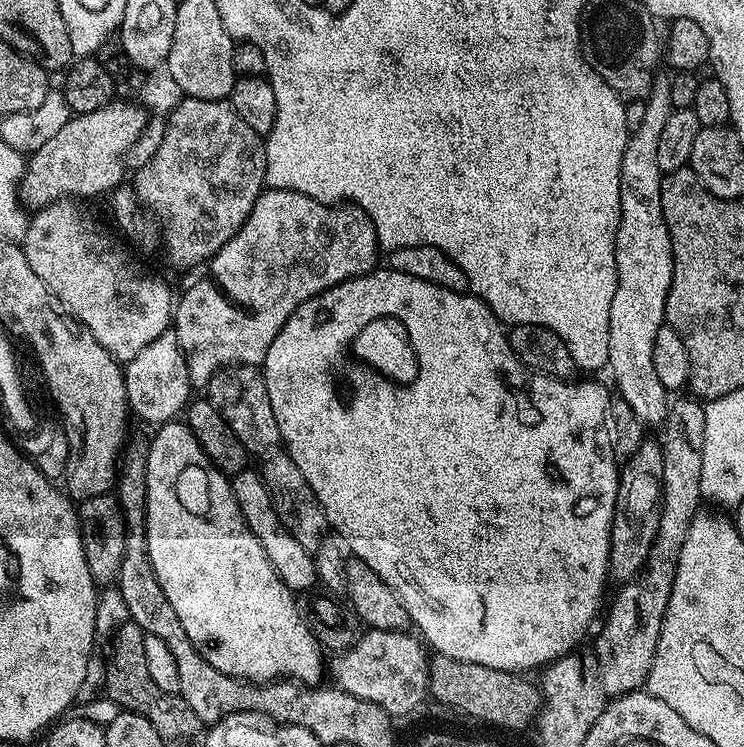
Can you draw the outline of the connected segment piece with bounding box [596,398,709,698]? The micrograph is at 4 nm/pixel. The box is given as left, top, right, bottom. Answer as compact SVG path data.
M673 399L669 403L668 417L662 425L664 502L660 506L658 534L652 543L652 553L648 555L642 574L625 583L621 587L624 589L613 598L608 608L608 617L604 620L604 629L596 640L596 664L600 667L599 687L608 698L624 696L627 692L645 687L672 593L680 547L686 542L686 530L690 530L690 522L697 519L702 508L702 438L706 438L706 418L709 413L699 399L687 399Z

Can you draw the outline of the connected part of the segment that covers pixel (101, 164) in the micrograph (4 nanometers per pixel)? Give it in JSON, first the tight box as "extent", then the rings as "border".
{"extent":[20,98,150,210],"border":[[[120,98],[113,99],[102,110],[90,110],[73,115],[47,142],[42,142],[38,150],[27,157],[24,177],[20,180],[20,195],[23,203],[29,209],[39,210],[47,204],[56,204],[69,198],[84,198],[80,196],[100,196],[111,194],[125,183],[125,156],[131,147],[138,142],[145,128],[150,124],[150,116],[139,103],[123,104]]]}

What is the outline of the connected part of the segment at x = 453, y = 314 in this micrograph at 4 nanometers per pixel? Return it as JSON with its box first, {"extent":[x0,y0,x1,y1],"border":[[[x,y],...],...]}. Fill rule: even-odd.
{"extent":[262,266,620,674],"border":[[[380,266],[371,272],[350,278],[346,282],[333,288],[327,288],[326,291],[319,292],[314,298],[302,302],[302,306],[298,306],[298,310],[294,310],[294,314],[290,314],[286,326],[282,326],[282,330],[278,330],[278,338],[274,338],[274,342],[270,342],[270,350],[266,350],[262,371],[266,390],[270,394],[270,406],[274,406],[274,418],[278,418],[278,430],[283,447],[286,449],[288,457],[294,462],[294,466],[298,466],[298,470],[302,470],[306,482],[310,482],[310,490],[314,490],[318,502],[324,508],[325,521],[331,527],[333,524],[334,532],[346,540],[355,559],[366,562],[366,566],[370,566],[370,570],[374,570],[374,574],[378,574],[378,578],[382,578],[382,582],[389,584],[400,595],[400,600],[408,611],[409,621],[414,625],[414,628],[416,624],[415,631],[419,633],[423,643],[433,653],[458,658],[462,662],[474,662],[478,666],[490,666],[494,670],[528,674],[531,668],[543,669],[552,661],[569,655],[575,649],[572,647],[583,638],[584,631],[591,626],[592,619],[595,618],[596,611],[600,608],[600,599],[604,596],[604,583],[609,583],[610,580],[608,575],[610,530],[612,529],[616,491],[620,485],[618,461],[612,454],[612,434],[608,414],[610,395],[608,396],[607,390],[602,385],[595,384],[592,378],[584,378],[588,380],[576,384],[577,382],[558,380],[551,376],[537,374],[516,357],[508,341],[505,325],[479,296],[473,296],[467,291],[455,292],[449,288],[426,282],[422,278],[402,274],[387,266]]]}

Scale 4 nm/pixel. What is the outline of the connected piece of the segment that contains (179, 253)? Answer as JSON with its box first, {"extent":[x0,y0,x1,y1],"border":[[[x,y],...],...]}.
{"extent":[135,96,265,268],"border":[[[193,96],[182,99],[166,118],[167,128],[158,152],[141,168],[135,169],[135,191],[149,209],[153,208],[164,219],[168,231],[168,256],[184,268],[195,264],[207,265],[213,256],[234,238],[236,231],[246,222],[254,202],[265,191],[264,140],[238,118],[227,99],[199,100]]]}

